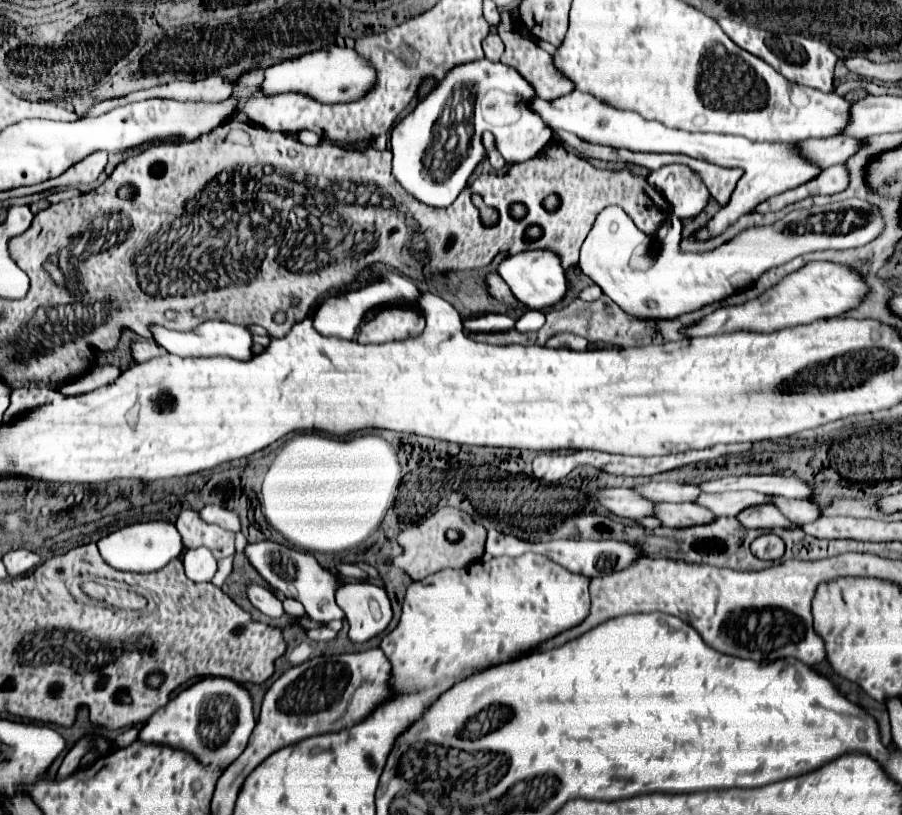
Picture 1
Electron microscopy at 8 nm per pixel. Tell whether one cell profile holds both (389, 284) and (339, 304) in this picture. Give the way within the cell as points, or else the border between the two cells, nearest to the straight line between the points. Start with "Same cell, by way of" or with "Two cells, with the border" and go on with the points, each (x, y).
Same cell, by way of (364, 303)

